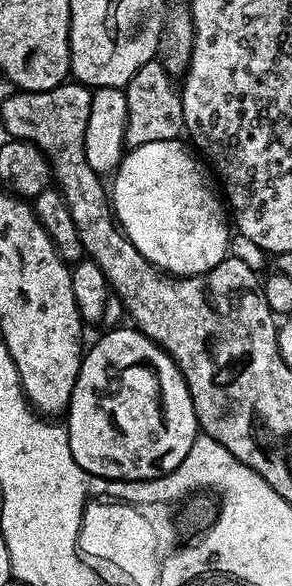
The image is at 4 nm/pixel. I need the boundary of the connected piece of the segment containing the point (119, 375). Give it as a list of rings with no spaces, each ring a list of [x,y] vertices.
[[[128,326],[117,327],[114,331],[107,332],[90,351],[88,348],[84,352],[79,377],[75,381],[75,389],[71,393],[71,401],[67,412],[71,457],[75,457],[75,461],[87,473],[98,475],[104,479],[128,479],[130,481],[134,479],[158,479],[175,470],[179,465],[179,461],[183,461],[183,457],[187,457],[187,453],[191,453],[191,445],[199,433],[199,428],[195,417],[195,409],[191,405],[191,393],[187,389],[185,378],[181,376],[181,370],[175,365],[173,358],[158,343],[153,343],[143,332],[138,331],[136,326]]]

